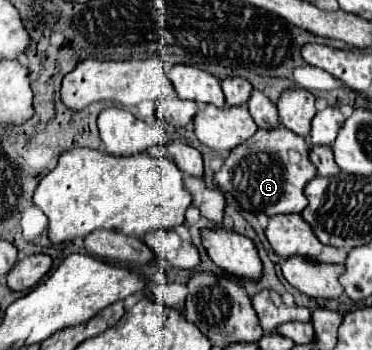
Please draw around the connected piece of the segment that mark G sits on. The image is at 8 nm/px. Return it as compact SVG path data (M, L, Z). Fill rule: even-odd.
M284 126L274 130L258 130L252 138L238 144L224 160L220 172L214 174L214 184L230 192L242 210L252 216L266 214L300 214L306 208L304 186L316 176L314 166L308 162L308 144Z

